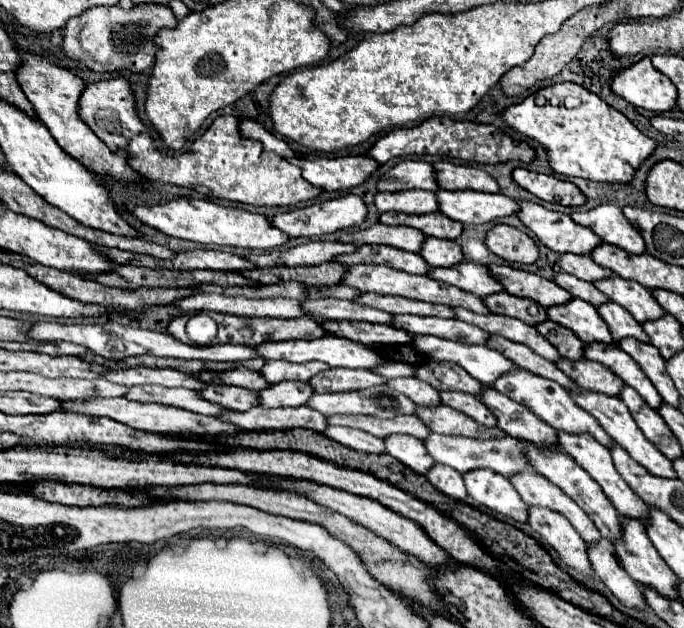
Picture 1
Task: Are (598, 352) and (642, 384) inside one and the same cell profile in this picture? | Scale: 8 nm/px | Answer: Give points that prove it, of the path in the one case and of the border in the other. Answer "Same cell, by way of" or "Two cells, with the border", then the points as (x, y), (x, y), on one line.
Same cell, by way of (607, 358), (619, 357), (635, 382)

